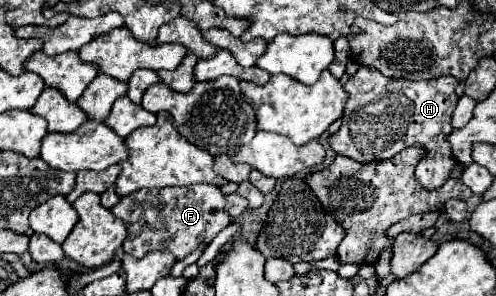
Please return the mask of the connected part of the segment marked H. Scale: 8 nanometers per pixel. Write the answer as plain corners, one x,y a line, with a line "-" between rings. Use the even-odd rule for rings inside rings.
361,67
347,83
345,91
349,95
343,109
341,129
329,137
329,145
335,153
349,157
359,163
371,163
381,159
391,159
405,147
421,145
429,153
418,163
415,177
425,189
437,189
449,179
453,169
453,153
447,141
451,129
451,113
457,105
455,77
439,77
437,81
401,81
389,79
377,69

